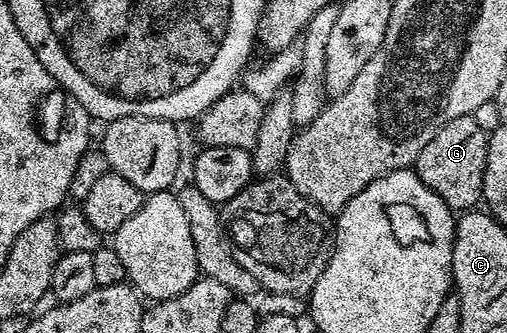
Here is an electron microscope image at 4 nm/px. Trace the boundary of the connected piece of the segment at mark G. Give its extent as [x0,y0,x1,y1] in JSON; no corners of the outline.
[415,115,489,209]

